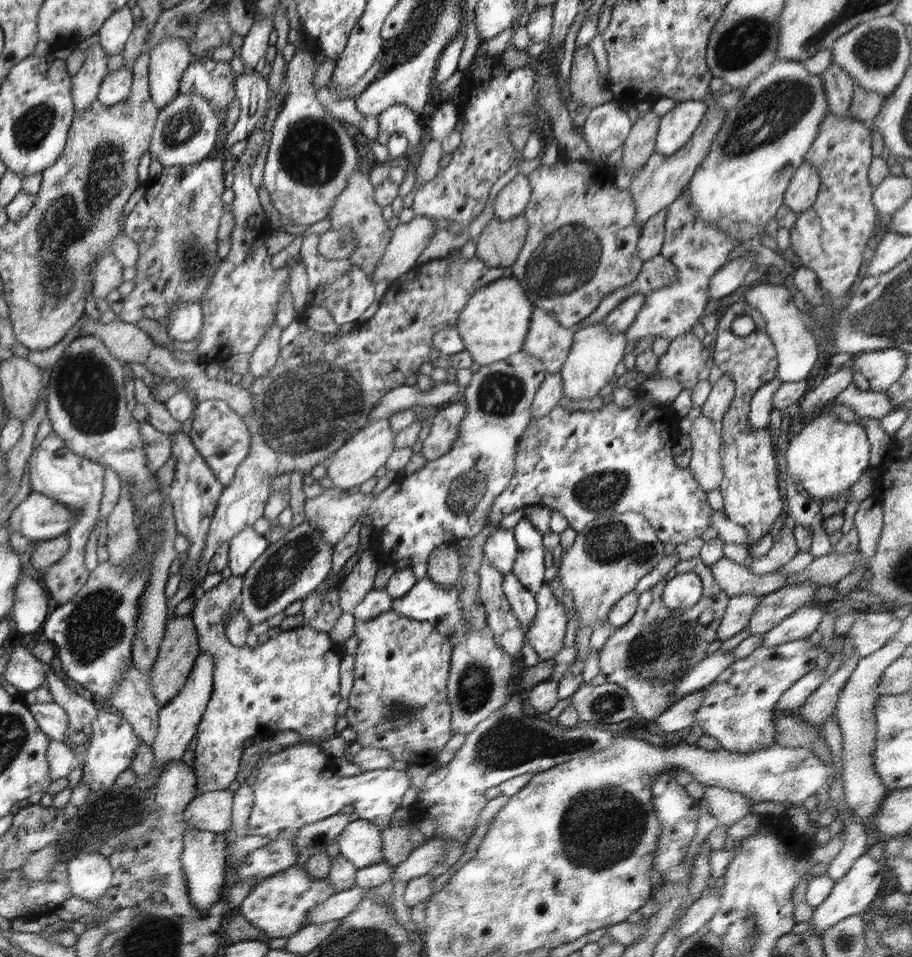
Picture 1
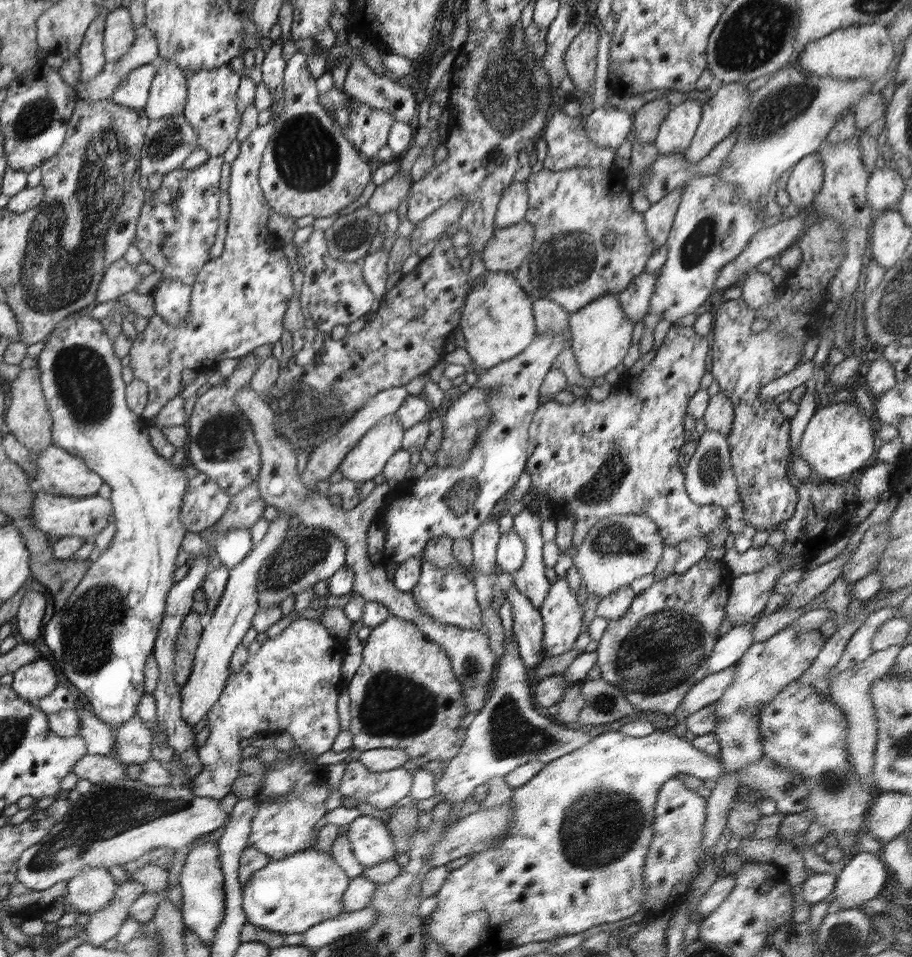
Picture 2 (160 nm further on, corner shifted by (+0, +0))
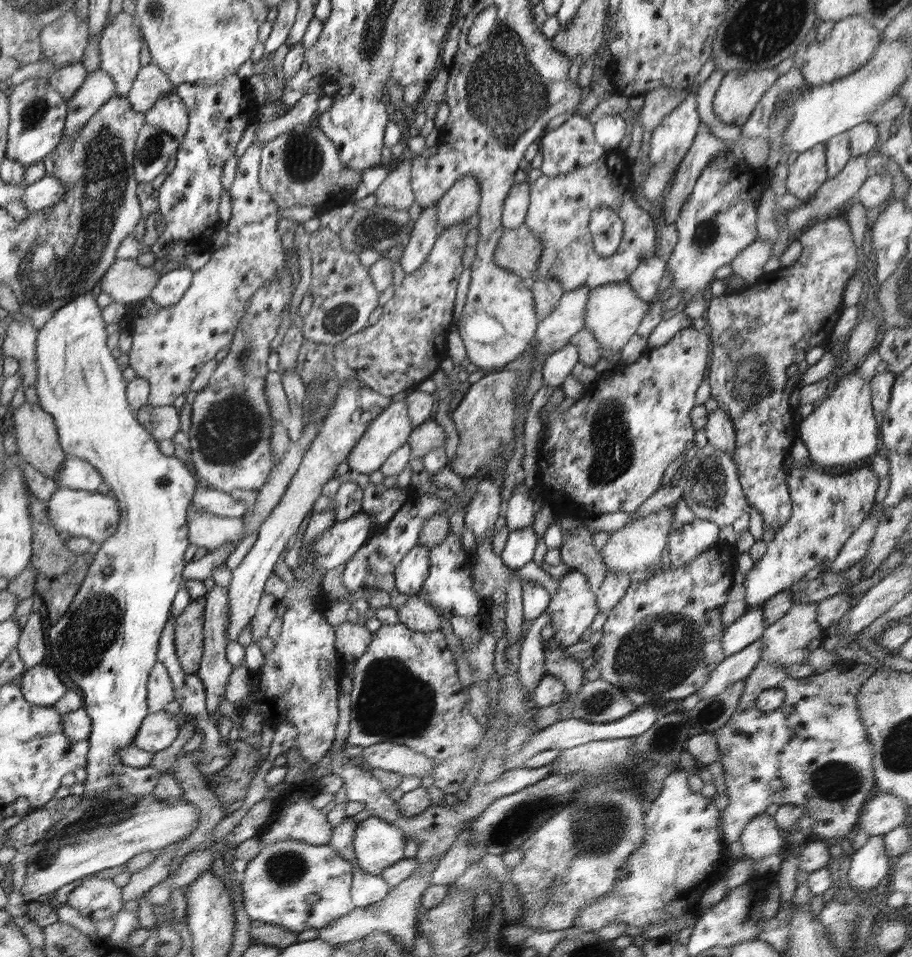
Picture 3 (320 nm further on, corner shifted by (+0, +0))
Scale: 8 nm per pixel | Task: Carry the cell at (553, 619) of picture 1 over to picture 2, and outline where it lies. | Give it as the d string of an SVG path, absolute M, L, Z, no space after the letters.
M558 578L546 595L540 614L543 618L543 643L546 656L556 656L576 648L576 641L585 623L585 607L578 602L577 592L570 590L566 579Z

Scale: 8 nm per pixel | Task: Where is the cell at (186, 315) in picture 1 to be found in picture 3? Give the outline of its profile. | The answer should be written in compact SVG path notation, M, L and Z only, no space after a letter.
M177 267L165 274L161 274L156 286L152 289L150 300L162 308L172 308L182 300L189 290L193 279L193 271L188 267Z

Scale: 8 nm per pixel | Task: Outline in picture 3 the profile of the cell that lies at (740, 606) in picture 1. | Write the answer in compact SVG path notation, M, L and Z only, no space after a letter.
M868 461L847 474L838 475L809 463L795 464L786 481L792 501L790 518L784 526L775 529L774 539L767 542L765 555L754 562L743 578L747 610L762 606L778 592L790 589L810 570L828 573L848 537L876 506L874 497L879 478Z

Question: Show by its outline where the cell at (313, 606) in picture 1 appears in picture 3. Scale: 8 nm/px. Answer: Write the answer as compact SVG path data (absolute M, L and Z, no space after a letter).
M343 622L334 628L337 655L344 663L360 658L368 648L373 632L366 625Z

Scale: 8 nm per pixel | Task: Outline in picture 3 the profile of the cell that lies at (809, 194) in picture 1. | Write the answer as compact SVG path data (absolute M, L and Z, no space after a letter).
M817 144L801 152L789 166L786 190L803 202L807 202L827 179L826 144Z

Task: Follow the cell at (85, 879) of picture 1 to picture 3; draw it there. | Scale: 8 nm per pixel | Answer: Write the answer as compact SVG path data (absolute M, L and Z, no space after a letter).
M89 877L84 879L77 887L75 887L68 896L68 906L77 910L84 918L88 918L94 922L113 919L118 912L124 909L124 893L122 887L118 887L113 883L112 879L104 879L99 877Z

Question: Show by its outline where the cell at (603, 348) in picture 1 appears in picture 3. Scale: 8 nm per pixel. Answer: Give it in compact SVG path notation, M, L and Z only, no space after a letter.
M627 281L605 284L590 289L588 302L586 302L584 328L587 327L600 344L600 357L603 351L606 350L620 353L622 348L630 342L630 338L637 334L650 304L640 300L636 294L637 292L633 289L633 286Z

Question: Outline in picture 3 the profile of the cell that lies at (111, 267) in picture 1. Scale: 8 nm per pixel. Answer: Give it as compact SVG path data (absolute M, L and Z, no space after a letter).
M118 259L101 280L102 290L109 293L114 302L131 305L133 302L145 300L150 297L152 289L156 286L161 274L152 267L140 266L135 259Z

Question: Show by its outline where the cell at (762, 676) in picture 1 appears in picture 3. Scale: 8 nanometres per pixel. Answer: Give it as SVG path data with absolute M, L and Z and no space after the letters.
M794 602L790 610L774 624L768 625L760 639L765 642L762 651L761 660L767 660L767 663L779 664L787 669L794 664L806 662L808 654L822 647L824 636L822 636L822 627L818 624L816 613L819 603Z

